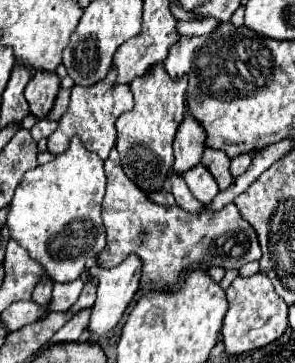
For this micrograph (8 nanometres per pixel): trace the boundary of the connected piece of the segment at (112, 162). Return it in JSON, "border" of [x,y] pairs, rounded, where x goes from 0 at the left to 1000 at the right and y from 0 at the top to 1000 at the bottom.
{"border":[[[380,410],[373,433],[353,444],[353,471],[366,488],[366,515],[359,537],[346,554],[346,603],[359,625],[359,686],[325,708],[332,736],[373,741],[386,730],[407,730],[434,702],[461,702],[481,713],[481,763],[475,763],[475,791],[488,796],[502,780],[522,780],[549,796],[590,791],[603,780],[603,763],[617,747],[658,741],[664,730],[698,736],[753,736],[753,741],[814,741],[841,719],[875,719],[881,713],[881,675],[868,636],[847,625],[841,609],[827,609],[800,576],[800,565],[773,559],[746,581],[685,581],[685,587],[637,587],[603,565],[556,570],[502,554],[495,532],[481,532],[414,471],[400,416]]]}

